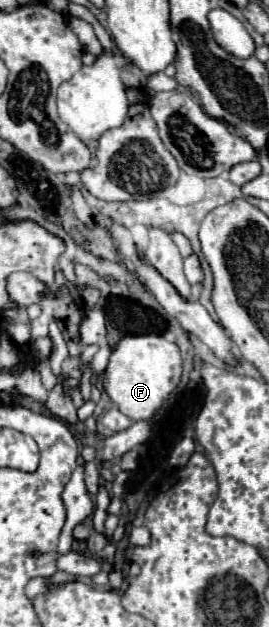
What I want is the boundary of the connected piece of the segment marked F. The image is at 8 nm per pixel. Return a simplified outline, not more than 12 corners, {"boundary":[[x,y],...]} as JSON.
{"boundary":[[125,335],[101,387],[131,421],[161,409],[181,377],[179,347]]}

